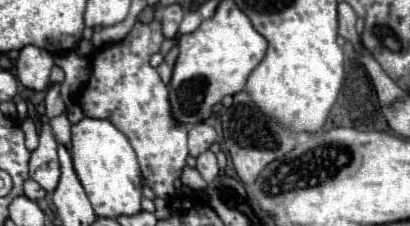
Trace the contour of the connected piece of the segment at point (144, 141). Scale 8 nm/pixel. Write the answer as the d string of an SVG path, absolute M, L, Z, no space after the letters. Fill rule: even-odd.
M153 18L149 24L135 22L123 40L97 50L93 54L91 74L87 86L81 92L79 106L87 118L109 120L129 138L133 150L137 152L147 186L155 192L155 196L171 200L177 192L175 180L181 178L189 152L187 126L173 118L169 88L159 78L157 70L149 64L151 56L159 52L163 40L165 36L161 32L161 22Z

